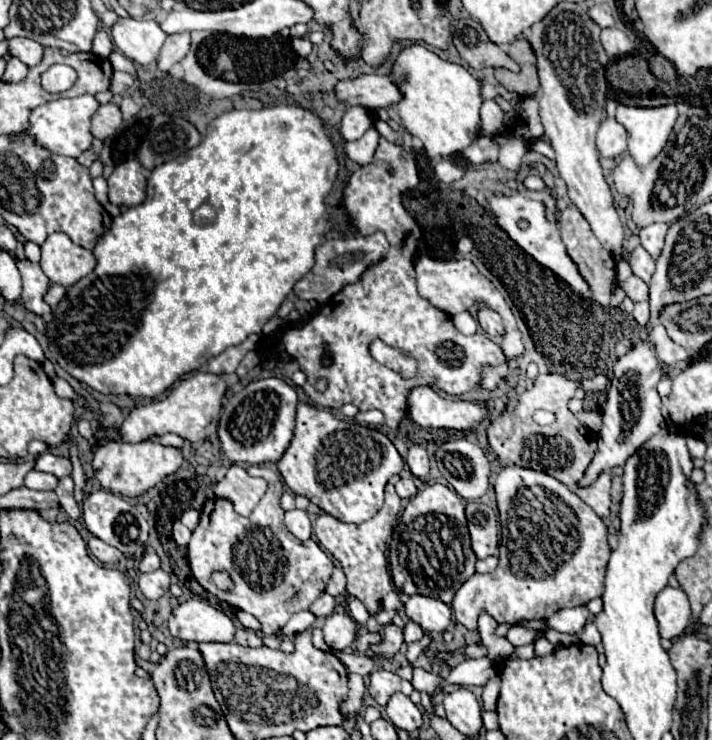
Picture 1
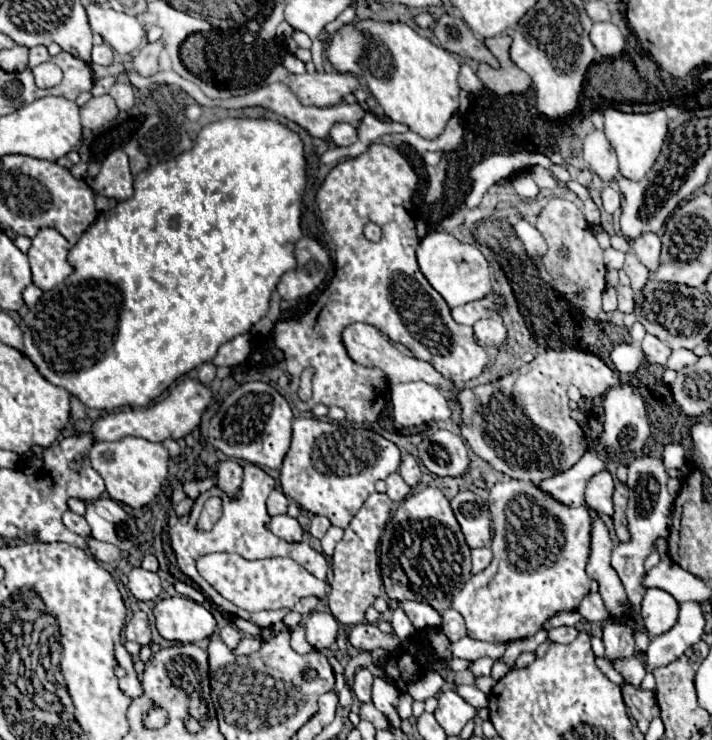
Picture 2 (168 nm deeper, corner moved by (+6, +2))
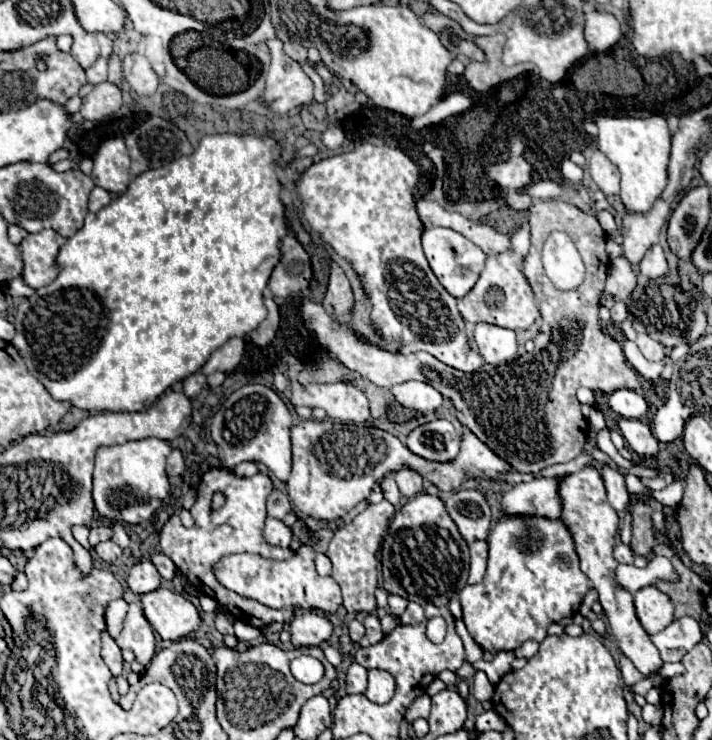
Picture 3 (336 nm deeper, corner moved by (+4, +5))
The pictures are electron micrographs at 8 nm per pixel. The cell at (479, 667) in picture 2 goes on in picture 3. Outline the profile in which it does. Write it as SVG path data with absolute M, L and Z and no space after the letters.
M477 671L477 675L475 675L473 697L477 701L491 701L491 697L493 697L493 685L489 683L489 679L487 679L487 675L483 671Z

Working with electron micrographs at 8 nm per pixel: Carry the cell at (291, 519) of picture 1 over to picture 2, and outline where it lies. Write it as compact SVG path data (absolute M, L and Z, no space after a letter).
M279 514L279 516L273 516L271 520L271 532L287 542L301 542L301 536L303 536L303 530L299 526L299 522L295 518L291 518L289 514Z

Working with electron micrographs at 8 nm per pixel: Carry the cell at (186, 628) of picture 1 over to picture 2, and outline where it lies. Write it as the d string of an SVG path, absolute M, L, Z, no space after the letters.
M185 596L165 598L157 602L153 612L159 634L171 642L201 642L217 628L213 614Z

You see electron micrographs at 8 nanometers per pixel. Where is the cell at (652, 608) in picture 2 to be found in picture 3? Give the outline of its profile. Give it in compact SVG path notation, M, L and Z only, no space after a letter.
M649 585L633 595L635 613L649 635L663 631L673 621L673 603L657 587Z

